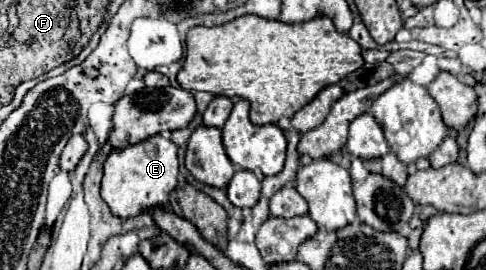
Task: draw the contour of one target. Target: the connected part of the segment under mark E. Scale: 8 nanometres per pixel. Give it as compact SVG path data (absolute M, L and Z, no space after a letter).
M153 135L143 143L113 149L107 155L101 179L101 197L115 217L131 219L149 213L155 207L169 207L169 195L177 189L177 175L177 147L161 135Z

